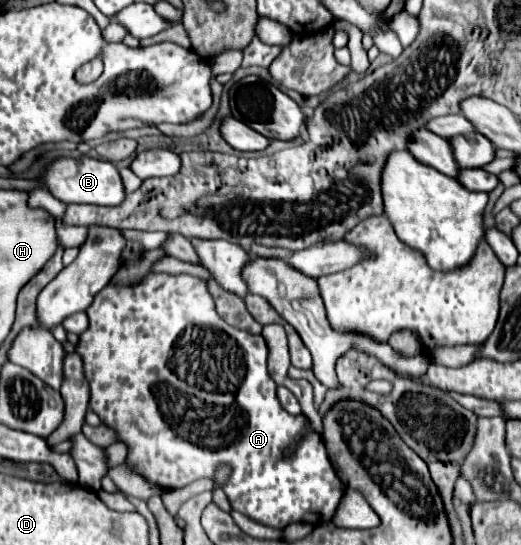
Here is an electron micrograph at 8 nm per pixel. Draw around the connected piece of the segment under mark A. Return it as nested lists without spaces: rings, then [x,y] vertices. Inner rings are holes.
[[[148,274],[142,282],[134,284],[134,286],[118,286],[118,284],[108,284],[102,292],[98,292],[98,296],[94,298],[94,302],[90,304],[90,308],[86,310],[90,326],[86,332],[80,334],[80,340],[76,344],[76,352],[82,356],[84,362],[84,374],[86,380],[90,384],[90,408],[100,416],[102,424],[112,428],[116,432],[118,442],[126,444],[128,448],[128,456],[126,456],[126,464],[136,470],[142,478],[146,478],[152,484],[158,484],[160,488],[182,488],[198,478],[212,478],[214,470],[220,462],[228,462],[232,464],[232,476],[224,486],[226,496],[230,498],[230,504],[234,510],[242,512],[244,516],[264,524],[264,526],[272,526],[272,528],[286,528],[292,522],[328,522],[332,520],[338,502],[344,494],[344,484],[340,482],[338,474],[334,472],[328,456],[326,456],[326,448],[320,440],[320,436],[316,432],[308,432],[304,436],[298,436],[304,428],[304,416],[292,416],[288,414],[278,398],[276,398],[276,384],[268,374],[266,368],[266,358],[268,358],[268,348],[262,336],[252,336],[244,330],[238,330],[230,324],[226,324],[214,308],[214,300],[208,292],[208,282],[194,278],[190,274],[178,274],[178,276],[170,276],[170,274]],[[290,444],[296,444],[294,456],[292,458],[284,458],[282,450]]]

